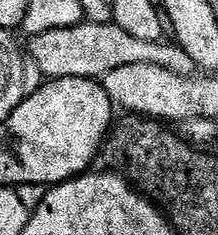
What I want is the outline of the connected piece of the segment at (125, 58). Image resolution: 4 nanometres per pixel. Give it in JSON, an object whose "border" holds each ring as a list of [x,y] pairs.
{"border":[[[83,20],[79,26],[56,28],[33,35],[28,58],[38,65],[43,79],[92,78],[101,80],[116,68],[128,68],[128,64],[156,64],[156,68],[168,68],[185,78],[197,75],[199,69],[187,52],[174,40],[153,42],[152,39],[137,38],[130,30],[114,26],[113,21],[92,22]]]}

